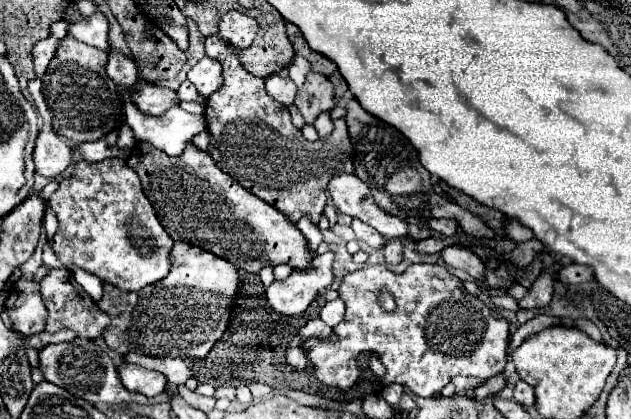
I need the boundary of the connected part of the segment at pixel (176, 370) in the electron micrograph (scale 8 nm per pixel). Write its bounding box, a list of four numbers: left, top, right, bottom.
[124,353,194,385]

